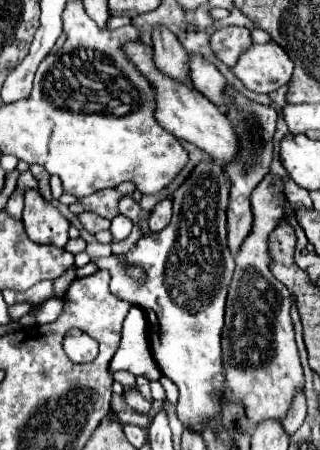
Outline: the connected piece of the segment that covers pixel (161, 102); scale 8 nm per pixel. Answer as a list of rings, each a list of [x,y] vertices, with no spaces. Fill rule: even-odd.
[[[143,41],[125,43],[123,53],[127,55],[127,59],[131,59],[131,63],[135,63],[135,67],[139,67],[139,71],[143,71],[143,77],[155,87],[155,103],[157,103],[155,119],[165,131],[169,131],[171,135],[175,135],[179,139],[195,143],[199,149],[203,149],[209,157],[213,157],[217,161],[229,163],[235,159],[235,155],[237,155],[235,129],[229,123],[229,119],[225,117],[225,113],[219,111],[219,107],[215,103],[211,103],[207,97],[203,97],[191,85],[179,83],[179,81],[171,79],[169,75],[163,75],[163,71],[159,71],[155,67],[153,49],[149,45],[145,45]]]

